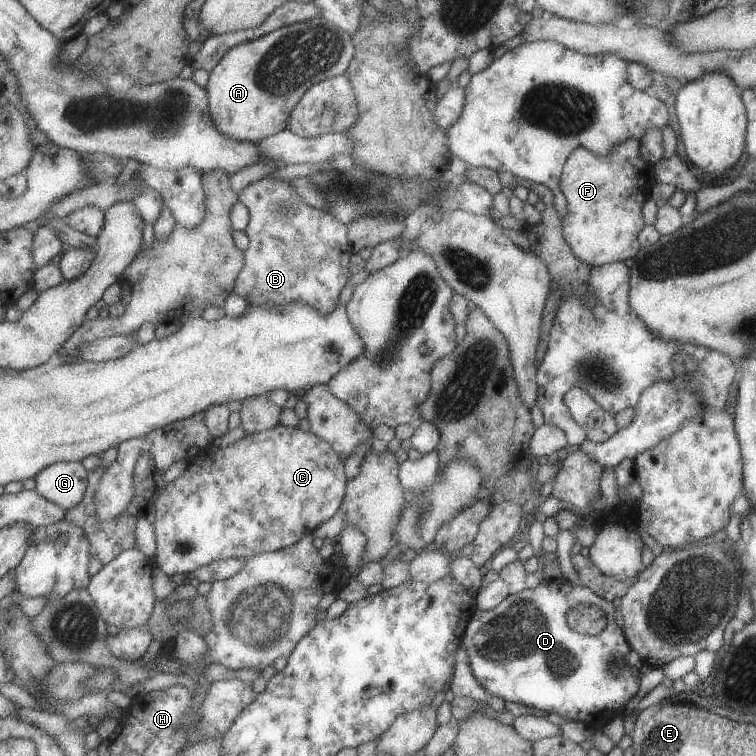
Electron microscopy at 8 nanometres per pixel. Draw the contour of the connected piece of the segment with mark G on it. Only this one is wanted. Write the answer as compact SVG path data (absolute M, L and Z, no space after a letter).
M81 461L53 463L36 476L36 490L65 512L79 506L88 489L87 468Z

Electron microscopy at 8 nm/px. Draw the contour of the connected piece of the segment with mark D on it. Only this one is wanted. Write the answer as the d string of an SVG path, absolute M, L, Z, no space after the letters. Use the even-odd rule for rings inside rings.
M566 578L542 580L535 588L513 589L491 610L475 609L461 645L473 678L490 696L545 713L555 712L567 721L583 722L585 727L599 731L614 717L622 716L625 703L635 695L639 684L627 662L619 674L611 674L611 666L617 658L623 658L631 651L622 630L615 624L616 615L617 609L611 601L597 596L587 587L571 584ZM577 604L597 606L605 612L606 625L599 634L581 635L567 626L565 614Z

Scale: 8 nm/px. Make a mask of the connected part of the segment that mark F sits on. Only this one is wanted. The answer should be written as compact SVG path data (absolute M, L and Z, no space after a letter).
M637 138L625 140L619 146L617 144L611 146L609 150L611 154L605 156L591 154L587 148L579 146L569 154L563 165L559 182L559 190L563 193L567 204L565 216L560 218L563 240L567 242L574 256L589 267L638 258L641 246L637 235L645 226L641 217L641 206L654 195L656 186L653 168L641 158L639 144L640 140Z

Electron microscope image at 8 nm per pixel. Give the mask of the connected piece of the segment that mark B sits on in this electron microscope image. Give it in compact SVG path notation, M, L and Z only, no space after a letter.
M271 175L243 188L240 200L250 210L250 223L246 231L251 244L244 251L246 263L236 280L234 292L253 306L279 308L291 302L305 302L327 316L333 314L340 305L341 292L350 280L350 266L355 252L347 225L339 222L332 213L307 204L289 182L291 179L281 180Z

